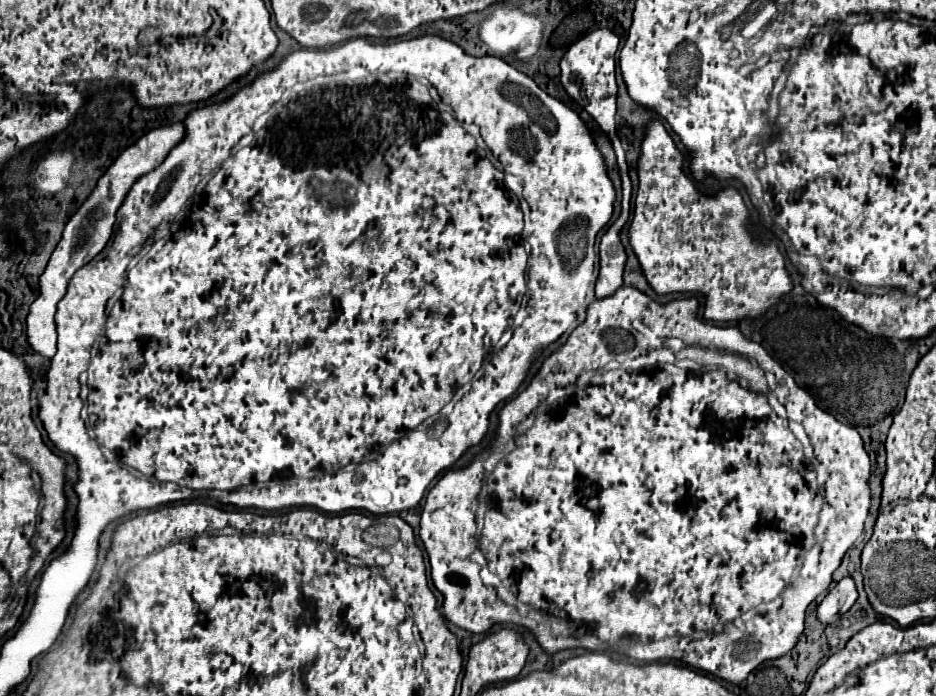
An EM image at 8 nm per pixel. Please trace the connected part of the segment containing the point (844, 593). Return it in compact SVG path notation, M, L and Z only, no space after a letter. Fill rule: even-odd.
M844 577L836 583L836 587L824 597L824 601L820 603L818 607L818 619L828 625L828 623L834 623L838 621L838 617L842 613L846 613L854 601L858 597L858 591L856 591L856 585L854 585L854 579L852 577Z

